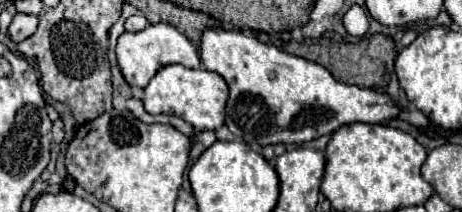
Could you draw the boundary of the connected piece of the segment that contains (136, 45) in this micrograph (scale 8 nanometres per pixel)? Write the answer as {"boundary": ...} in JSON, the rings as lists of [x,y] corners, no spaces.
{"boundary":[[[149,24],[141,32],[123,32],[117,40],[117,64],[129,86],[145,88],[155,72],[167,64],[183,64],[187,68],[199,68],[199,56],[195,46],[177,28],[169,24]]]}

